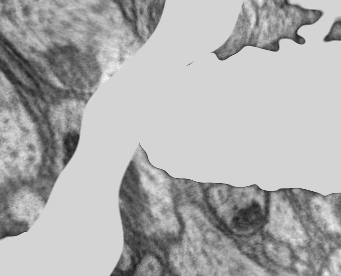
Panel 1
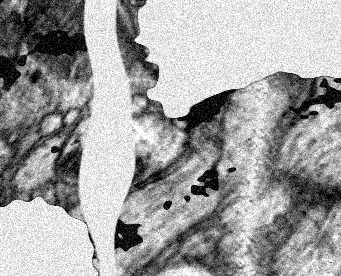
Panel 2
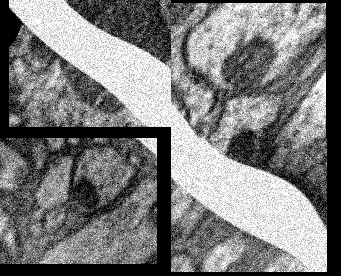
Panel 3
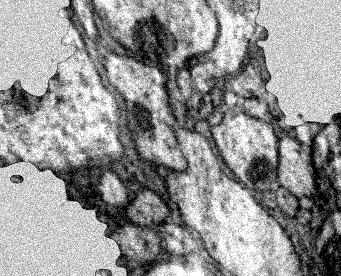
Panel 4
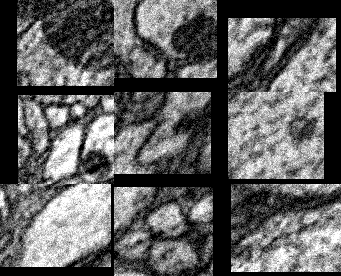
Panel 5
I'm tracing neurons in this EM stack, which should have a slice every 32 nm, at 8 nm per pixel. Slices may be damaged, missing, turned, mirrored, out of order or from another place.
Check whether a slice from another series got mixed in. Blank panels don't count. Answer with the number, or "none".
none

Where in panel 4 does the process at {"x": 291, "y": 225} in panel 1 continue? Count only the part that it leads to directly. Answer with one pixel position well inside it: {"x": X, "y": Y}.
{"x": 294, "y": 174}

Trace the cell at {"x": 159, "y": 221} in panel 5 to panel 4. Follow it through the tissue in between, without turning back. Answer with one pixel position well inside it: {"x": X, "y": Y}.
{"x": 147, "y": 210}

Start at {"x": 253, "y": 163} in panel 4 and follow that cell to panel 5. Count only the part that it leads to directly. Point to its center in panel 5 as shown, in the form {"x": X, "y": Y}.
{"x": 112, "y": 141}

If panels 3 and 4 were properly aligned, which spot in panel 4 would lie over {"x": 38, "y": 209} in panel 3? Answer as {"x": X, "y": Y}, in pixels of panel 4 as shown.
{"x": 306, "y": 200}

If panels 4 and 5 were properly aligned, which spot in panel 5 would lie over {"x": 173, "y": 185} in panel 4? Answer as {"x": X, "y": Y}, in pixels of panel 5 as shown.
{"x": 146, "y": 193}

